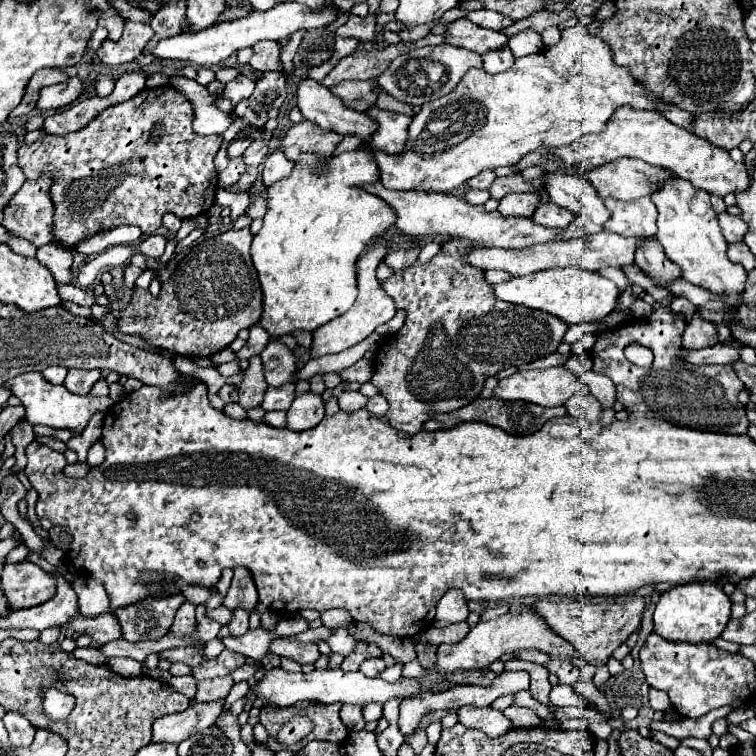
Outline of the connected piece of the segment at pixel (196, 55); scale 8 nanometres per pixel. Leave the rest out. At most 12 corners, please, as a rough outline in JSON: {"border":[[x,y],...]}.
{"border":[[297,2],[159,40],[157,60],[213,66],[259,40],[325,28],[335,6]]}

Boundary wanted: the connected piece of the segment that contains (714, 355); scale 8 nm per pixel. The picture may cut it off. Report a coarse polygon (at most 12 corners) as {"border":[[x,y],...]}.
{"border":[[715,344],[705,350],[681,350],[683,362],[731,364],[739,358],[741,344]]}

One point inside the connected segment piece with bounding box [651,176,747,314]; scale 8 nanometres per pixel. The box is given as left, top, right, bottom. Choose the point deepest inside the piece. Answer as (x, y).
(687, 227)

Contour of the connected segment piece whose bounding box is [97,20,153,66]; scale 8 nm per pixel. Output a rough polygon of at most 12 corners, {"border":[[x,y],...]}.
{"border":[[125,22],[119,42],[105,40],[97,56],[107,66],[133,62],[153,38],[149,24]]}

